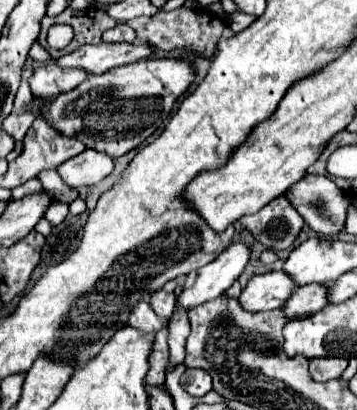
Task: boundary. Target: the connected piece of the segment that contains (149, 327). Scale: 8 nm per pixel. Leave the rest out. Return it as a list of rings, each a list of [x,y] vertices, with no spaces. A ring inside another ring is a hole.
[[[138,301],[136,307],[132,309],[130,313],[130,319],[128,323],[132,327],[138,327],[138,329],[144,329],[146,333],[156,333],[158,329],[162,327],[168,327],[168,319],[160,319],[146,301]]]

